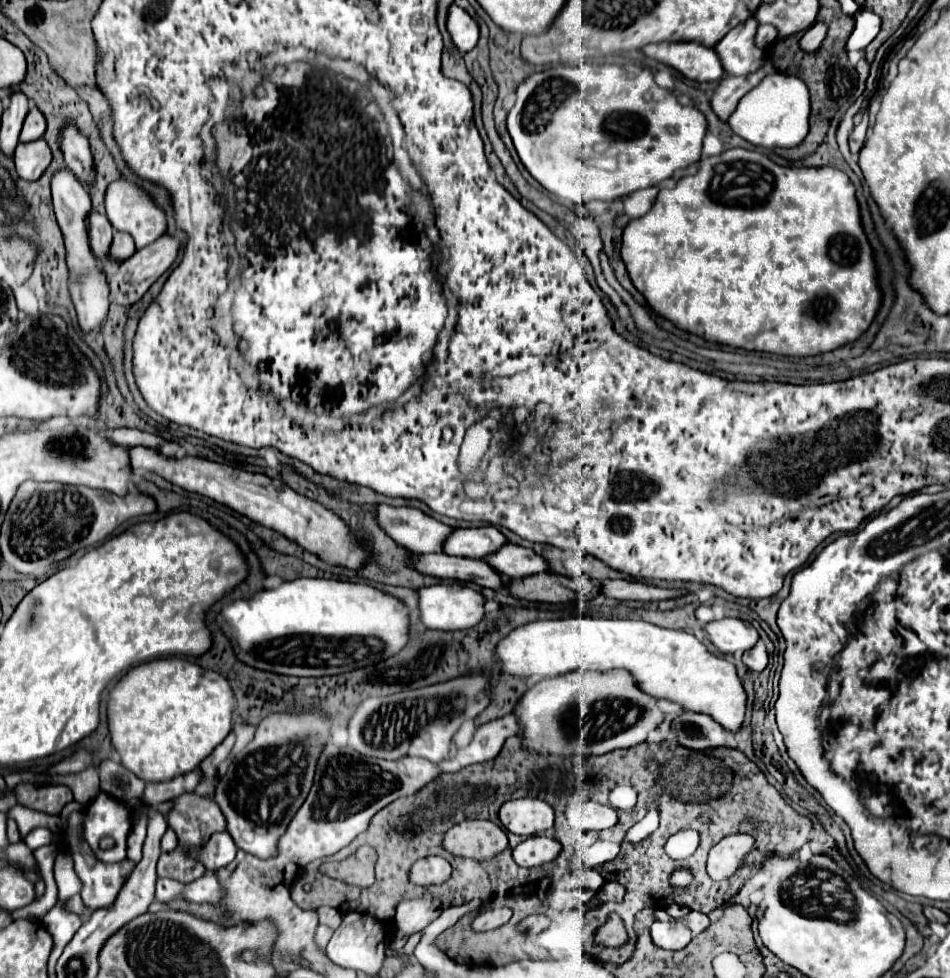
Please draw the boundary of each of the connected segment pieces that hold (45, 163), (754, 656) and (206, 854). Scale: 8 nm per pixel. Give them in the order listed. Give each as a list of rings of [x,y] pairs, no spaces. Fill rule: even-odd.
[[[41,137],[33,143],[19,143],[17,151],[13,153],[13,159],[15,159],[15,167],[17,167],[19,177],[23,177],[27,181],[35,181],[49,167],[53,155],[51,155],[49,145]]]
[[[761,641],[753,649],[749,649],[749,651],[743,653],[743,663],[753,673],[761,673],[767,667],[767,661],[769,661],[769,657],[767,657],[765,645]]]
[[[221,831],[221,833],[213,833],[205,845],[193,847],[187,853],[195,861],[203,863],[205,869],[215,871],[215,869],[219,869],[219,867],[223,867],[235,859],[237,845],[233,843],[233,839],[227,831]]]

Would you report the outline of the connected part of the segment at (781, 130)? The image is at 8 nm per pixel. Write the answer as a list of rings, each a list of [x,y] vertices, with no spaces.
[[[775,72],[741,97],[737,109],[727,119],[733,133],[759,147],[797,147],[809,131],[809,91],[799,77]]]

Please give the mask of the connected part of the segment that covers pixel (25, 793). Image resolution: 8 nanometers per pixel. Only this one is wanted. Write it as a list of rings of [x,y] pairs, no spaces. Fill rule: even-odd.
[[[19,783],[15,787],[15,797],[19,805],[49,815],[59,815],[61,809],[73,801],[73,793],[67,785],[37,787],[33,783]]]

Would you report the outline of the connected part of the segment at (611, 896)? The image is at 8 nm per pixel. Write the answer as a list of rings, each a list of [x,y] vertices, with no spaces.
[[[607,881],[601,891],[599,891],[601,897],[597,897],[599,903],[607,903],[607,901],[623,901],[625,897],[625,887],[621,883],[615,883],[615,881]]]

